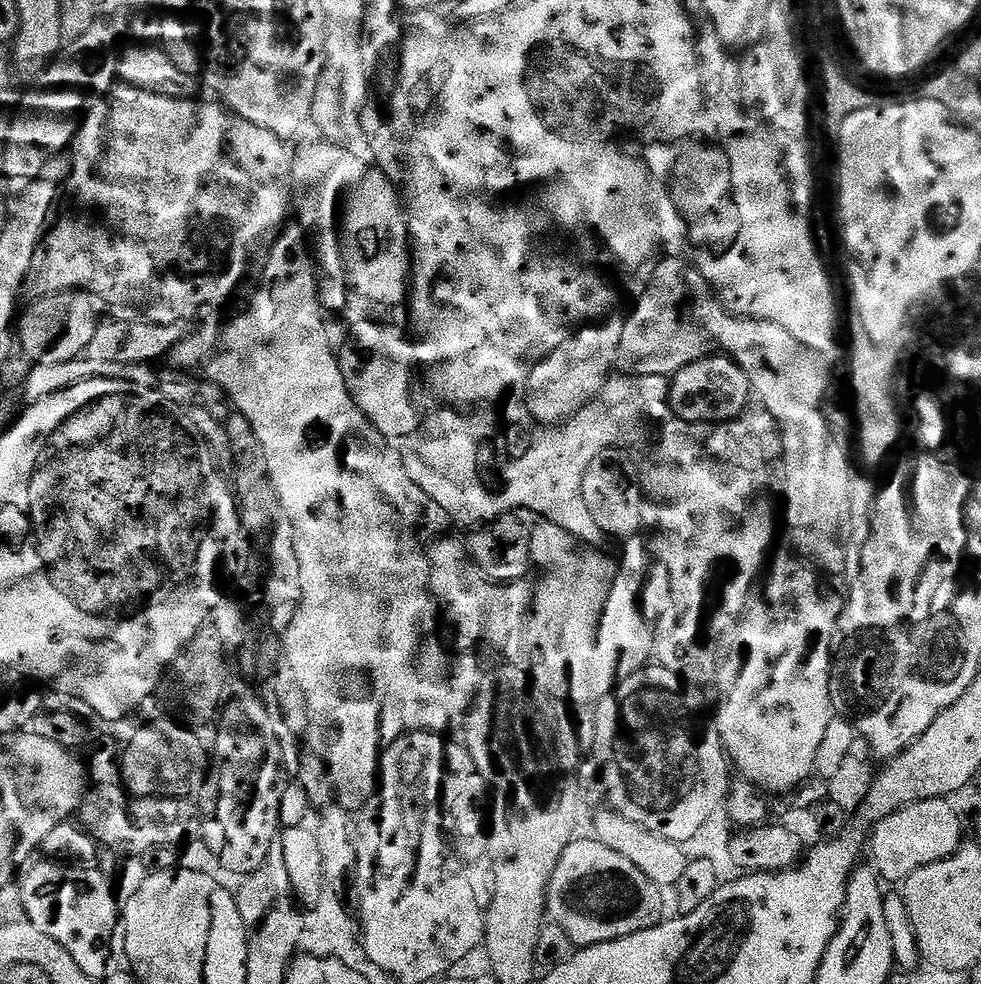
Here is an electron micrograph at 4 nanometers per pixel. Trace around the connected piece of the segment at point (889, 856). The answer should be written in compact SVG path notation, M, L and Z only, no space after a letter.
M947 799L920 800L916 804L907 804L905 808L875 825L870 836L871 863L881 881L903 882L910 874L914 874L914 870L949 860L960 851L960 820L948 804L951 803Z

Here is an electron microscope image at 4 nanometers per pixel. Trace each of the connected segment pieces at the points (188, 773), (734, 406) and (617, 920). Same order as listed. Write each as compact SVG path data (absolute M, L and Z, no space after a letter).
M164 718L136 731L120 759L123 787L134 796L193 797L208 778L209 770L210 754L206 744L204 748L192 731Z
M717 354L676 372L669 385L669 409L677 419L695 424L731 423L741 417L753 394L751 377L735 360Z
M577 838L568 845L548 883L546 916L572 939L576 946L601 944L642 930L665 919L664 896L659 884L650 882L634 862L622 858L595 838Z

